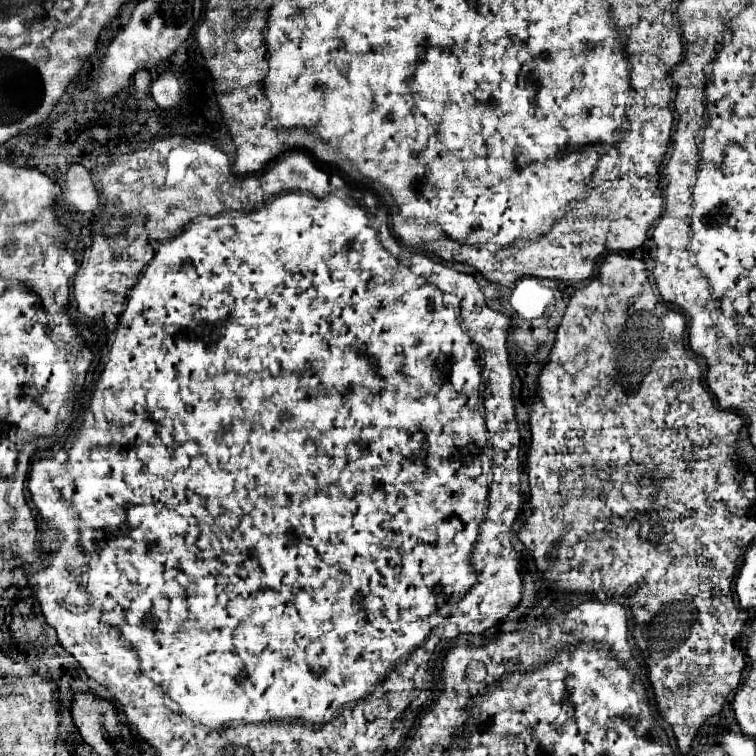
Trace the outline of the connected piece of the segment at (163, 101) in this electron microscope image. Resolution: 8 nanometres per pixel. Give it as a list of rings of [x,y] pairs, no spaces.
[[[162,73],[152,83],[152,99],[158,103],[160,109],[170,109],[180,103],[182,99],[180,85],[176,85],[176,79],[172,73]]]

